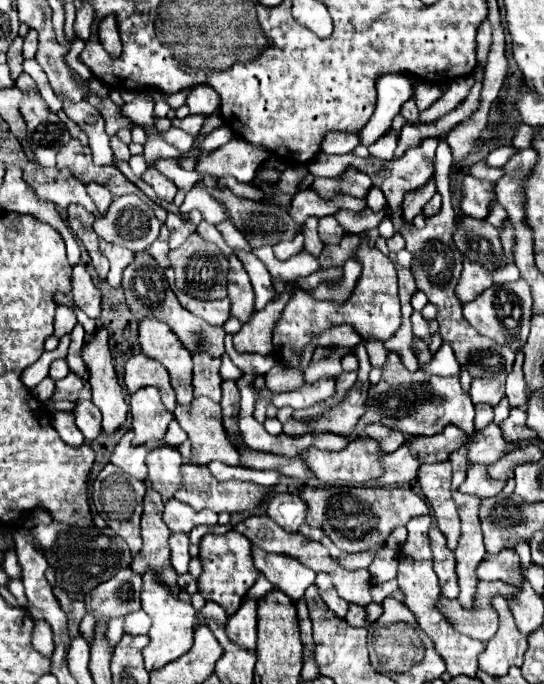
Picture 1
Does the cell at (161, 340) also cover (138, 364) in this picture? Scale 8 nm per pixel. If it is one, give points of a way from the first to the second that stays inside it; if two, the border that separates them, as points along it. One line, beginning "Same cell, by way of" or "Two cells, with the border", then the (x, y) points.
Two cells, with the border (141, 353), (144, 353), (148, 358), (155, 358), (164, 365), (164, 368), (166, 368), (170, 375), (172, 388), (175, 390), (177, 404)

